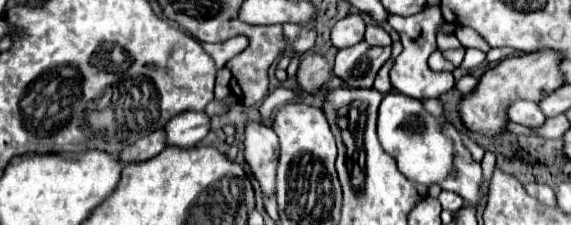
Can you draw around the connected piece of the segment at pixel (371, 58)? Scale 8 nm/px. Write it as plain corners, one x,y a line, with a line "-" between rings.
360,41
354,47
338,51
334,73
346,87
370,89
376,73
390,59
390,51
392,47
372,47
366,41

